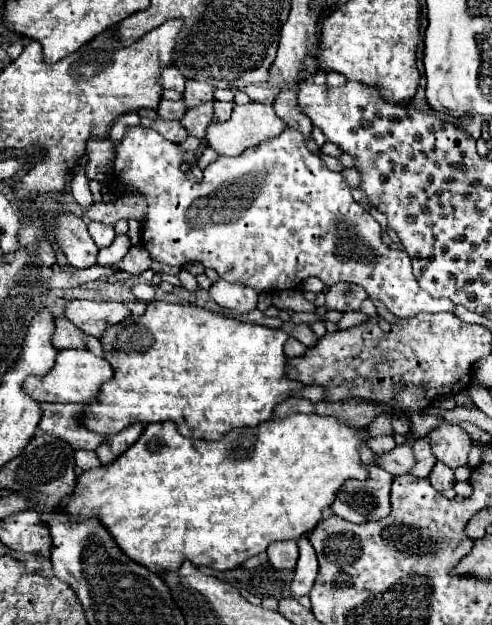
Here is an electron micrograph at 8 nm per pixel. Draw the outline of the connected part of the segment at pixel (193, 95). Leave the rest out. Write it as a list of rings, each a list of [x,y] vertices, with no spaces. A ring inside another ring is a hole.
[[[186,80],[186,90],[184,90],[184,106],[186,108],[194,108],[194,106],[200,106],[204,102],[210,102],[214,100],[212,98],[212,92],[214,88],[208,84],[208,82],[198,82],[198,80]]]

